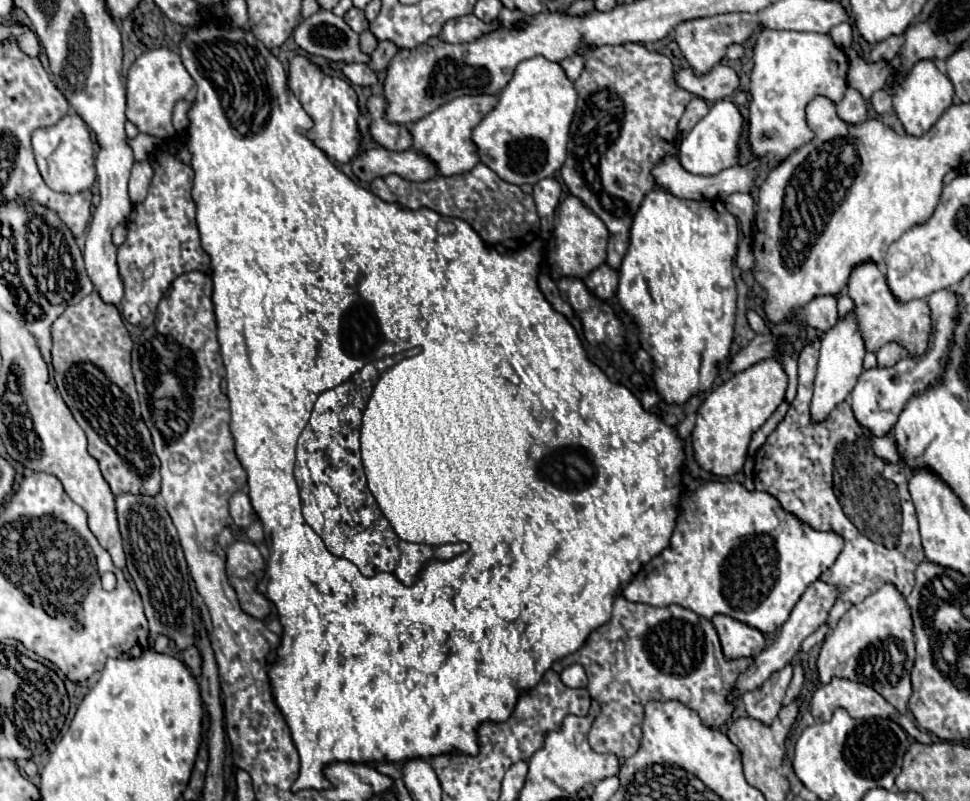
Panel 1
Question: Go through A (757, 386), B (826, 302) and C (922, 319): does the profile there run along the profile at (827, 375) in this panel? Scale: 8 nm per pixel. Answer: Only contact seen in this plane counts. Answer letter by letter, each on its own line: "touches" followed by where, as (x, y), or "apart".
A: apart
B: touches (831, 327)
C: touches (860, 331)

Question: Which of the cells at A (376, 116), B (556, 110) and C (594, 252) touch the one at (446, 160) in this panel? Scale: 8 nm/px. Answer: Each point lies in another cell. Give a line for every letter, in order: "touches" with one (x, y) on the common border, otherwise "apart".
A: touches (411, 136)
B: touches (477, 125)
C: apart

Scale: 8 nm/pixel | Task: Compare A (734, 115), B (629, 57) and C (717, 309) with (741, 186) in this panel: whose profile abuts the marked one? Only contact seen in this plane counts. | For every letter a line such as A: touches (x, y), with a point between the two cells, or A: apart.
A: touches (702, 174)
B: touches (656, 164)
C: touches (688, 198)

